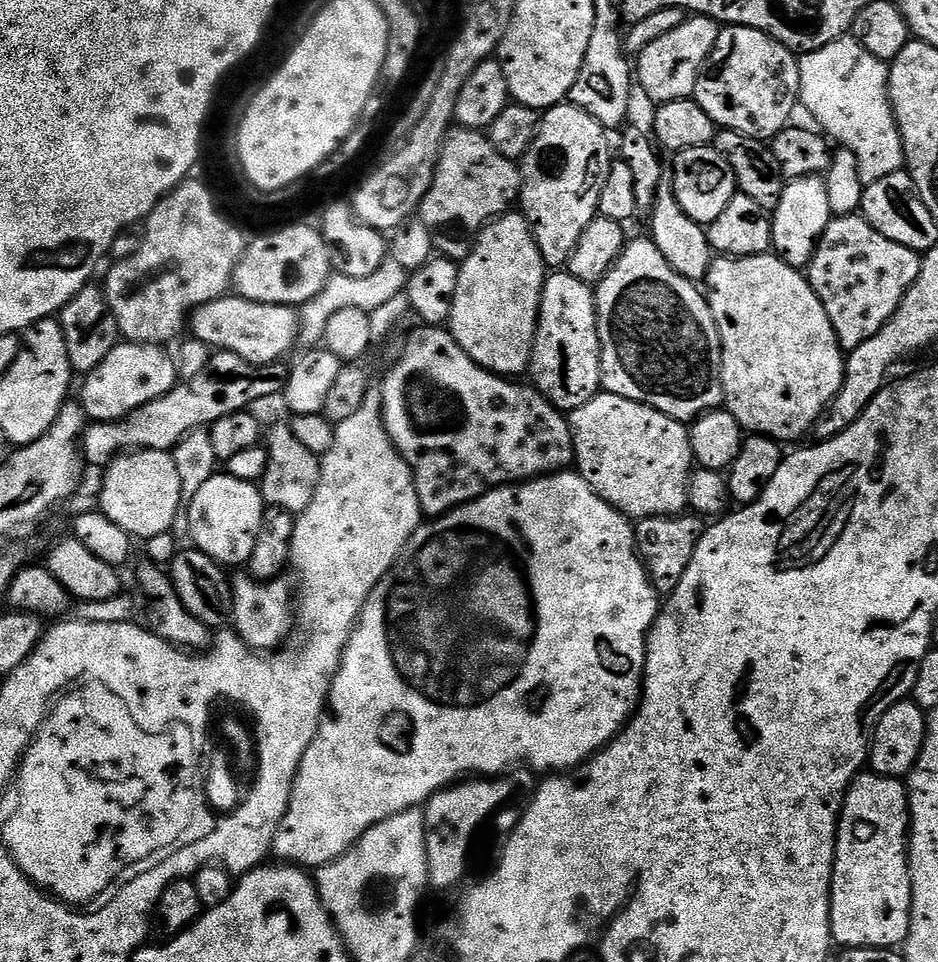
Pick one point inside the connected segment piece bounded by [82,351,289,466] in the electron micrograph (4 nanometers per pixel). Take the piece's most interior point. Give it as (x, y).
(229, 384)

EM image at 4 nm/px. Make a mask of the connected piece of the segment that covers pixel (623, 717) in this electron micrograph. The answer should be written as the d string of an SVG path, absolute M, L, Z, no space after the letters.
M575 470L553 472L515 486L493 488L485 496L447 512L445 516L421 523L400 552L396 565L384 575L378 586L374 586L360 612L356 629L340 659L340 668L332 678L318 734L314 742L310 742L300 769L296 771L290 806L280 820L272 852L280 855L277 857L283 863L305 870L319 870L349 852L362 834L378 822L411 808L420 808L435 792L461 778L473 774L480 778L499 777L507 773L504 771L515 762L516 756L521 756L530 767L543 774L560 774L580 767L620 735L625 724L632 719L644 686L648 632L661 611L662 597L652 585L648 569L640 559L633 521L598 498Z

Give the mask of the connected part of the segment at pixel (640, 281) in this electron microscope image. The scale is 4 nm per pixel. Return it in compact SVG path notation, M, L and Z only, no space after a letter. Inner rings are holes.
M650 238L629 239L624 252L599 284L595 285L596 321L600 339L600 383L603 391L648 404L681 422L719 409L724 402L720 377L720 335L708 305L708 297L695 283L670 266Z

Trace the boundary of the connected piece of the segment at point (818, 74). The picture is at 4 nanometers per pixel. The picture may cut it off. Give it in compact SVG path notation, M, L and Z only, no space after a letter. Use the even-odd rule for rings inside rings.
M851 35L822 46L822 50L803 53L799 62L799 103L817 120L819 131L839 147L851 150L858 160L862 182L867 186L886 178L886 174L901 171L906 164L904 143L888 97L889 65L874 58Z

